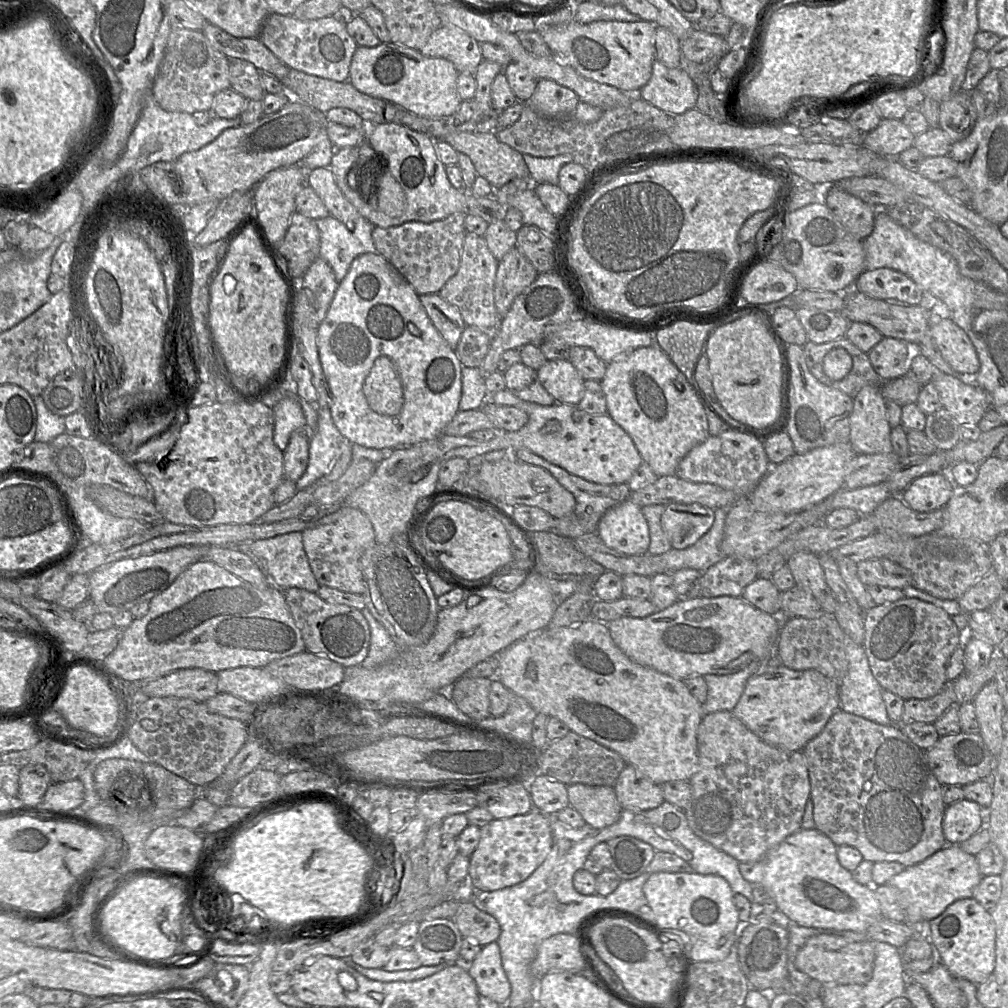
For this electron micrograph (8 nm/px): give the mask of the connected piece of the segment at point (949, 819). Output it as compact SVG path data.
M967 799L948 805L942 830L947 844L959 844L977 833L983 826L984 809Z

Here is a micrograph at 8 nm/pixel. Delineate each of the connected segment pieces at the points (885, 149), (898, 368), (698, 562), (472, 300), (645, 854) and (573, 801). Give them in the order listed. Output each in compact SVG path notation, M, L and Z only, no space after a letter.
M882 119L873 131L864 135L863 146L884 157L897 157L913 146L915 137L901 120Z
M883 337L869 352L868 358L883 381L889 381L907 374L912 347L892 337Z
M728 509L715 510L715 520L710 530L695 544L685 549L674 549L660 555L665 562L666 573L680 569L694 569L704 572L712 565L724 559L720 544L724 536L724 525Z
M466 232L458 271L439 291L442 299L459 310L467 326L478 328L491 340L498 334L502 322L494 303L497 267L498 260L490 252L484 237Z
M618 836L606 843L612 857L612 870L622 880L644 873L656 852L650 844L631 836Z
M571 784L567 786L569 804L576 809L586 824L601 829L614 824L623 810L613 786L596 786L587 784Z

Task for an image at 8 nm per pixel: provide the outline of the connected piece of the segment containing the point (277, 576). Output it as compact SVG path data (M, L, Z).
M294 531L272 538L243 543L249 543L250 550L264 560L266 575L276 587L282 590L295 587L315 593L319 590L321 585L317 582L311 570L302 542L302 532Z

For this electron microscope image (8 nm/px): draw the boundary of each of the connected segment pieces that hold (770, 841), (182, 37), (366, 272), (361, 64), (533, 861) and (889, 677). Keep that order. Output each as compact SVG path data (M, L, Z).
M718 711L706 714L697 730L698 768L688 780L692 787L689 805L682 809L692 831L701 839L711 843L717 849L727 853L738 862L755 862L769 850L776 847L788 836L802 828L802 818L808 798L811 795L811 783L804 754L801 751L786 751L772 746L749 730L731 711Z
M171 28L165 53L152 86L159 106L171 112L207 111L216 94L230 87L230 60L216 50L202 31Z
M365 253L356 257L344 279L338 284L324 320L317 328L319 359L326 379L328 405L332 421L350 443L373 449L406 448L443 434L445 427L459 411L462 393L462 364L456 351L440 335L428 317L419 295L405 278L380 254Z
M381 42L376 47L357 47L350 64L349 82L366 95L395 104L418 116L439 118L455 113L462 102L457 91L458 75L453 63L444 58L427 57L398 43Z
M536 809L510 818L494 818L479 828L481 836L470 856L468 873L468 884L477 894L487 894L523 882L545 861L552 849L549 818Z
M916 598L876 605L864 613L866 651L870 669L883 690L898 695L904 701L908 699L928 699L938 694L947 684L946 667L948 661L964 639L964 633L942 608Z

